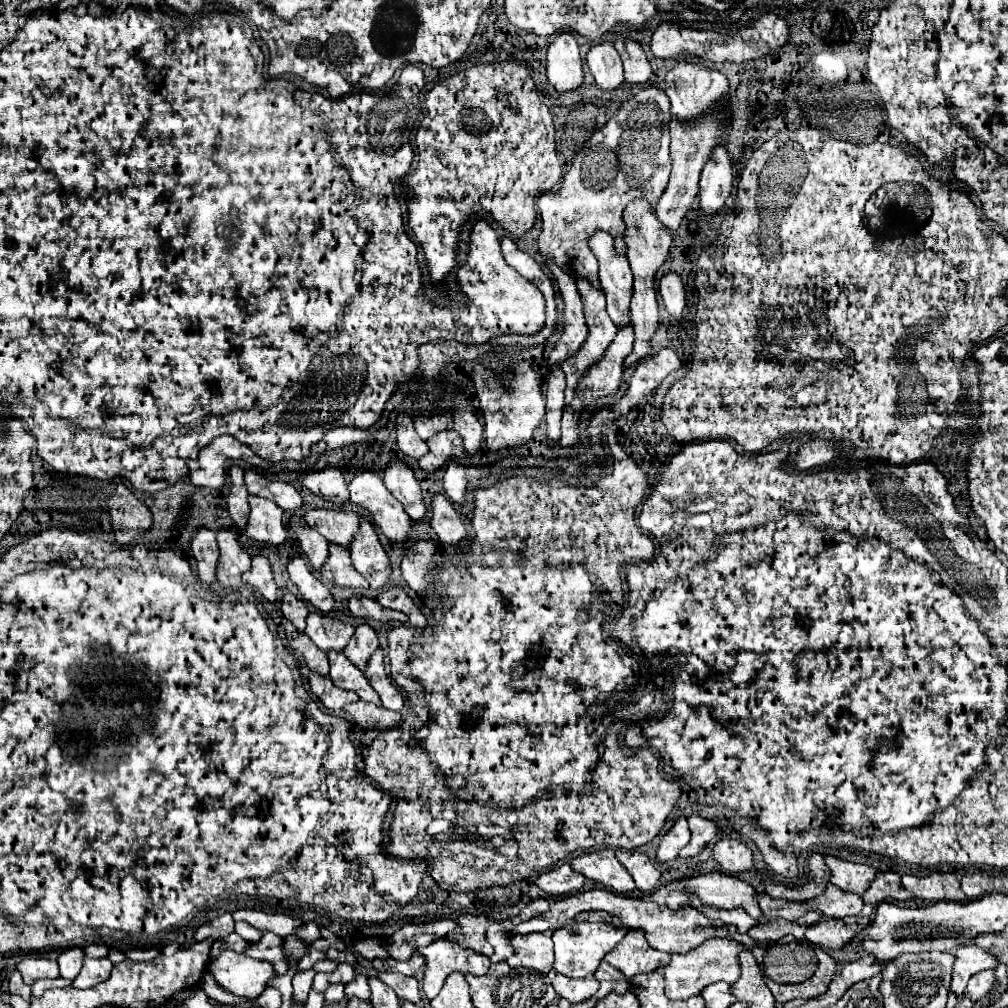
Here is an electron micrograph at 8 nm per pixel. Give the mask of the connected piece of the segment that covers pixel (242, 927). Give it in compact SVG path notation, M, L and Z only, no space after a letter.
M235 922L235 932L241 936L241 938L245 938L249 944L257 944L259 942L259 932L253 928L253 926L249 926L247 922Z

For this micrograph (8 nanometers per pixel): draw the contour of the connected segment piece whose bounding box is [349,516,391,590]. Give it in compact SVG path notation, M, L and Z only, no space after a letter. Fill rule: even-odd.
M359 516L359 530L353 536L353 544L349 544L353 566L359 574L363 574L371 588L383 588L387 578L391 576L389 558L365 516Z

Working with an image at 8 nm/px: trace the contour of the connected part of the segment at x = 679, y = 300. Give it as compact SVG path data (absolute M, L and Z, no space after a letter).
M675 272L663 274L663 278L659 280L659 292L663 296L663 302L665 302L667 312L673 318L681 320L683 308L685 308L685 288L683 288L681 278Z

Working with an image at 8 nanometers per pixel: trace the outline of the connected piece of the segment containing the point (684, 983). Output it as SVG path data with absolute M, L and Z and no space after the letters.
M709 938L701 946L697 946L689 954L673 954L671 962L665 966L665 994L671 1000L683 1000L693 994L699 994L707 984L713 984L723 980L733 984L739 978L739 962L737 954L743 950L743 944L727 938Z

